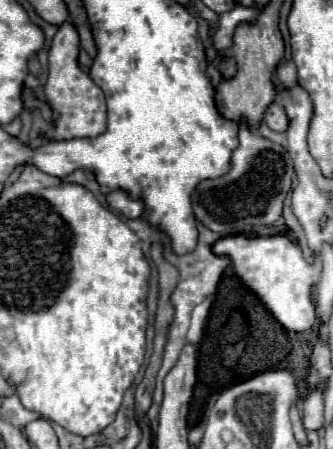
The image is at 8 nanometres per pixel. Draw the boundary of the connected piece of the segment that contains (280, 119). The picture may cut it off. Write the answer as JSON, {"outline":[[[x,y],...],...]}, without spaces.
{"outline":[[[273,101],[273,103],[267,107],[267,111],[265,111],[265,123],[267,123],[273,131],[277,131],[277,133],[285,133],[287,125],[289,125],[289,119],[287,119],[285,109],[283,109],[283,105],[281,105],[279,101]]]}

